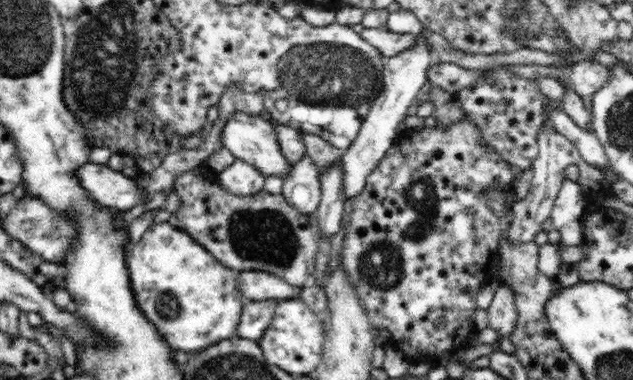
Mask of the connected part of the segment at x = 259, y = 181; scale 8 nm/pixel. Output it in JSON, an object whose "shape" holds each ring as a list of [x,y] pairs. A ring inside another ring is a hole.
{"shape":[[[236,158],[226,166],[219,173],[219,177],[227,190],[240,196],[254,195],[264,190],[265,177],[262,172],[242,158]]]}

